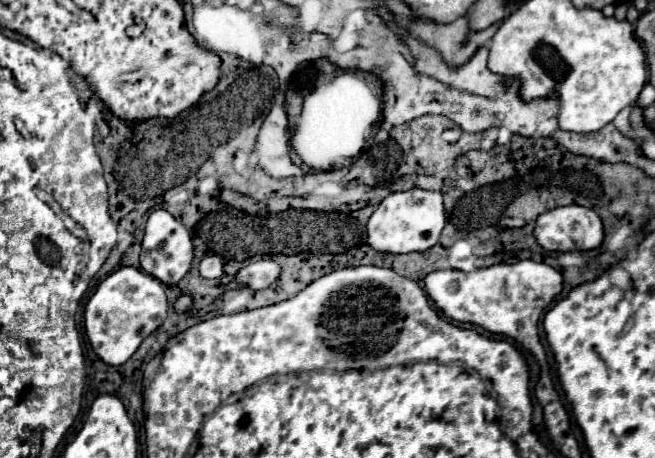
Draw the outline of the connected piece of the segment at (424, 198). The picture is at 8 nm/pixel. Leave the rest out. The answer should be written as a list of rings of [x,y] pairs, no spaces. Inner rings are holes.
[[[409,189],[391,193],[381,205],[373,211],[367,221],[367,239],[365,243],[379,253],[413,253],[431,249],[445,225],[445,209],[441,193],[425,189]]]

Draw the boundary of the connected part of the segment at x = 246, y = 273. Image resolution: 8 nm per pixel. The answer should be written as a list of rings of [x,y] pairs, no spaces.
[[[257,261],[239,269],[239,275],[235,277],[235,281],[255,291],[255,289],[269,287],[279,277],[279,273],[281,273],[281,267],[275,261]]]

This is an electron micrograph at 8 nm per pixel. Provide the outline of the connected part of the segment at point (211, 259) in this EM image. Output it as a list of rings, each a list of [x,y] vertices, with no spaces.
[[[215,255],[203,257],[199,271],[201,271],[201,277],[205,277],[205,279],[221,277],[221,257],[215,257]]]

